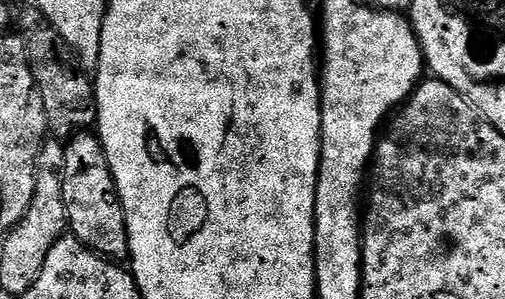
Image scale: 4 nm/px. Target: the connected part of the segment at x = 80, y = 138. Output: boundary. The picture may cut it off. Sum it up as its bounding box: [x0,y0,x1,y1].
[60,132,128,258]

